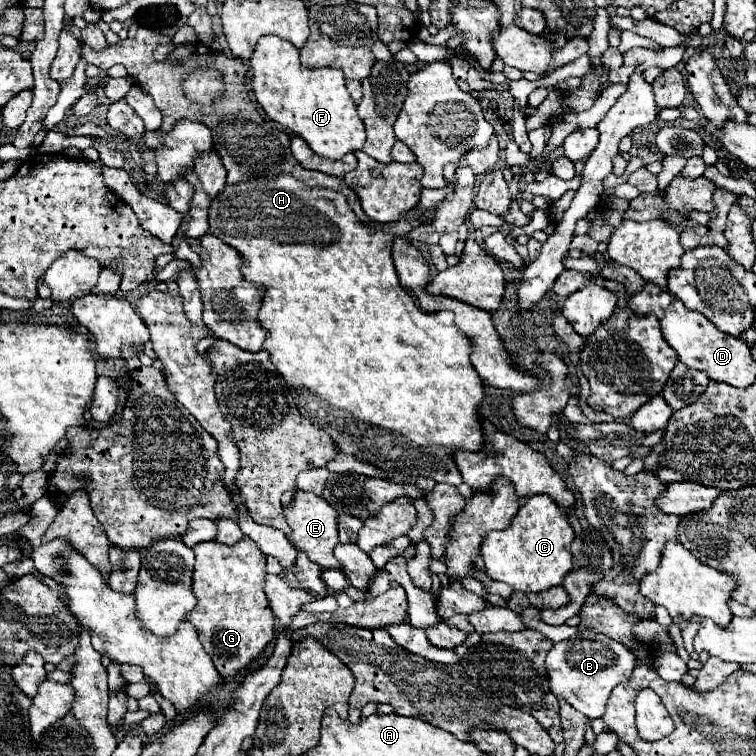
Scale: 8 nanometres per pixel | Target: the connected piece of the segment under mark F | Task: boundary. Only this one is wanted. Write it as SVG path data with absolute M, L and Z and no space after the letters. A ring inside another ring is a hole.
M271 35L257 41L249 65L253 69L251 89L263 111L273 121L303 137L317 155L341 159L347 153L363 149L365 127L345 87L341 69L307 69L299 63L299 49L293 43Z

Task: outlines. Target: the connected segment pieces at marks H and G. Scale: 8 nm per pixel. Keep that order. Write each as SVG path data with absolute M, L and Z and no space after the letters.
M277 175L275 179L267 179L267 181L251 179L241 185L225 185L225 189L217 197L213 197L211 207L209 207L209 233L219 237L223 243L231 245L233 249L237 249L239 255L243 257L243 267L241 267L243 279L257 283L265 289L261 309L257 315L259 323L269 333L263 343L263 349L267 349L267 353L271 355L271 363L277 367L277 371L283 375L283 379L291 387L289 391L297 403L299 413L303 417L311 419L313 423L321 425L331 435L331 439L339 445L339 449L343 453L351 453L365 463L371 463L379 469L397 473L401 477L425 475L437 483L449 483L449 485L457 487L463 483L463 479L461 479L461 473L455 469L455 461L451 457L453 449L477 451L483 447L483 427L479 421L479 403L483 397L483 383L469 361L473 345L467 339L467 335L463 335L455 327L451 311L437 311L437 313L429 313L429 315L419 311L413 297L399 285L399 279L397 279L397 273L393 267L393 259L391 259L393 239L399 235L407 235L413 227L427 221L431 217L433 207L439 205L439 201L451 191L453 191L451 183L447 189L423 189L421 203L407 217L403 217L397 223L367 227L367 223L359 221L357 215L351 211L343 193L337 193L333 189L323 189L323 187L307 187L303 181L297 181L291 175Z
M243 537L235 545L203 541L193 547L193 591L197 605L187 613L221 677L233 677L247 667L275 637L275 617L265 595L265 555Z

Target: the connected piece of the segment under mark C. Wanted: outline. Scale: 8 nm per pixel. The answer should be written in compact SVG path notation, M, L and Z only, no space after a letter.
M547 495L529 497L517 511L511 527L489 531L481 543L485 571L493 581L503 581L515 591L537 593L553 585L561 585L563 577L571 571L569 545L573 541L573 527L559 505Z

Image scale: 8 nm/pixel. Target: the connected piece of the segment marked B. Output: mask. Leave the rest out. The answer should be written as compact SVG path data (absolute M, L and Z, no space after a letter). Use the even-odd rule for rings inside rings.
M583 631L561 643L555 643L547 653L545 669L553 695L567 701L573 709L581 711L587 719L593 721L597 717L603 717L613 687L631 677L635 669L635 655L625 645L613 641L603 633Z

